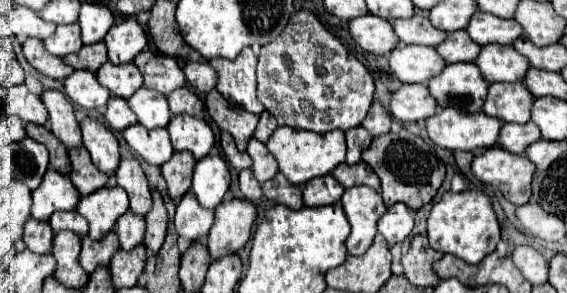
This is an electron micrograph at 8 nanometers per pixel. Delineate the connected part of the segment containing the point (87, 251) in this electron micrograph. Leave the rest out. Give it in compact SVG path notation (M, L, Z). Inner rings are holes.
M108 233L108 237L102 237L100 241L92 241L88 235L82 237L82 253L80 253L80 265L86 273L92 273L100 263L108 265L112 255L120 249L116 233Z

